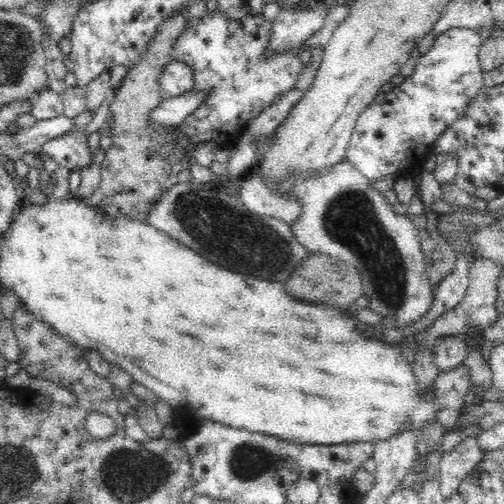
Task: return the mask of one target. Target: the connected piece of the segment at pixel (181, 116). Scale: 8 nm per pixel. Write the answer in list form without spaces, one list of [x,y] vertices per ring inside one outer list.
[[[189,91],[178,97],[164,99],[147,114],[149,122],[160,126],[176,127],[207,97],[206,93]]]

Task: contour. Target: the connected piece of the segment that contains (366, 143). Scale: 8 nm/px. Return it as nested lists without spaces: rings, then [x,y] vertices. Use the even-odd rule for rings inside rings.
[[[450,28],[436,36],[433,45],[417,60],[413,73],[402,84],[393,87],[390,92],[379,93],[357,118],[354,132],[351,134],[347,148],[347,160],[368,180],[380,182],[384,176],[391,174],[396,178],[413,177],[417,169],[422,169],[426,156],[431,154],[434,142],[452,122],[464,116],[470,103],[484,87],[482,67],[479,59],[483,40],[470,28]]]

